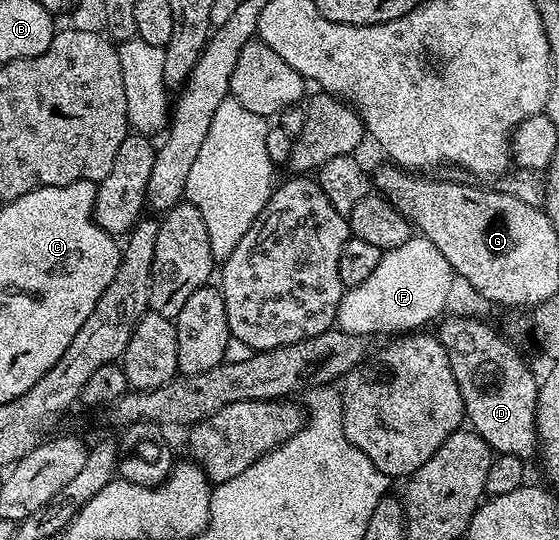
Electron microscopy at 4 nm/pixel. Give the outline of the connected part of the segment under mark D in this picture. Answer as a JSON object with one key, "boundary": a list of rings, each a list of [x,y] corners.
{"boundary":[[[447,317],[438,322],[437,336],[449,355],[449,363],[453,367],[453,375],[457,379],[457,387],[461,391],[463,412],[466,420],[471,421],[470,428],[496,454],[517,455],[524,459],[536,456],[540,448],[539,432],[535,426],[535,412],[537,411],[537,395],[539,381],[537,373],[523,362],[523,357],[502,337],[494,333],[483,321],[475,317]]]}

